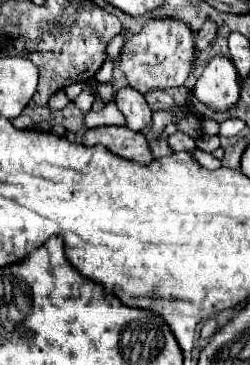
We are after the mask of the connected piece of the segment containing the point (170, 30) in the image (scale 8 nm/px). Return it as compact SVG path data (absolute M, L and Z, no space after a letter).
M151 18L145 22L141 32L133 34L123 44L119 68L123 70L129 86L145 95L155 88L183 86L193 70L195 60L195 32L189 24L177 18Z

